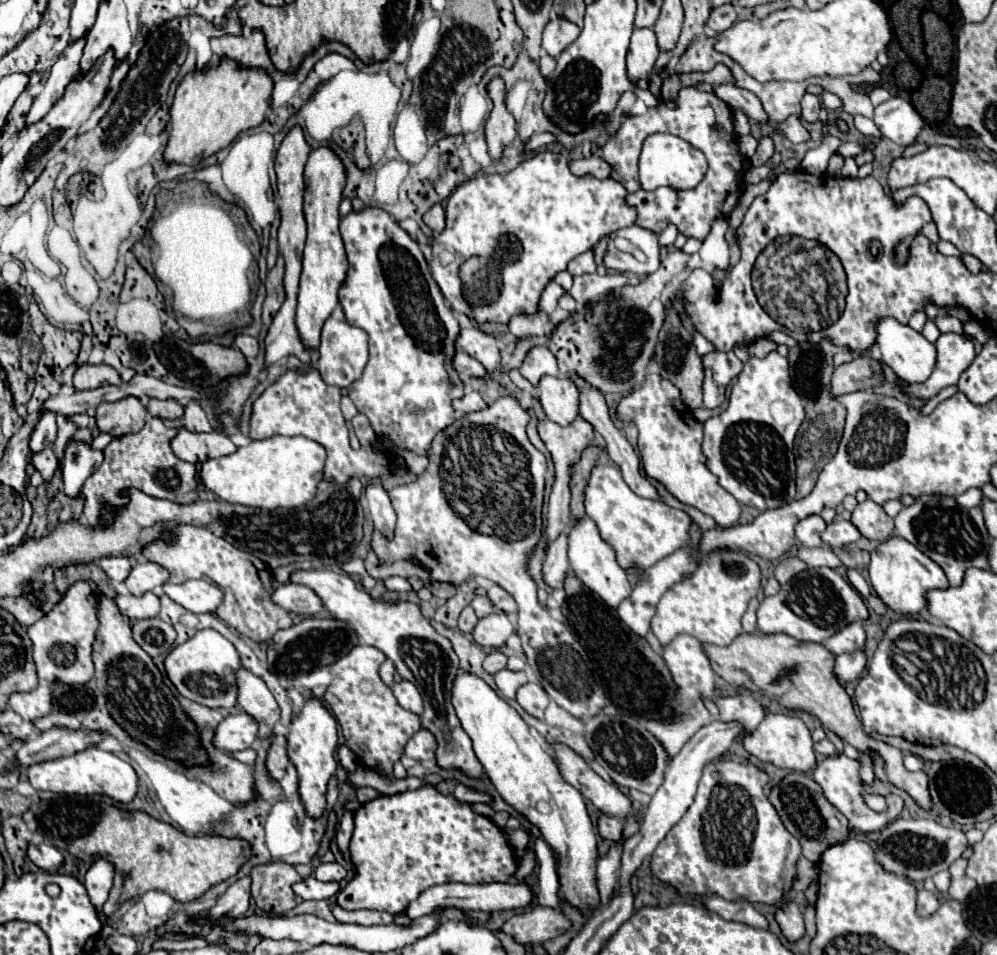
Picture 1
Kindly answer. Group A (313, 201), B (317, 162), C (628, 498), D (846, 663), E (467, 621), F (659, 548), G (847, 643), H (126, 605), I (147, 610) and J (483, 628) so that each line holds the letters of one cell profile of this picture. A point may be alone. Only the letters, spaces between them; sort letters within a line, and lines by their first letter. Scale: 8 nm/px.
A B
C F
D
E
G
H I
J

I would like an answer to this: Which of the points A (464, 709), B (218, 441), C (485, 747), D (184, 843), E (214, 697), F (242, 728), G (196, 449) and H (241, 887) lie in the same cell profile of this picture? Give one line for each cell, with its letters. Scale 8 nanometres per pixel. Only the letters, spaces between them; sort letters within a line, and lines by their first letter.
A C
B G
D
E
F
H

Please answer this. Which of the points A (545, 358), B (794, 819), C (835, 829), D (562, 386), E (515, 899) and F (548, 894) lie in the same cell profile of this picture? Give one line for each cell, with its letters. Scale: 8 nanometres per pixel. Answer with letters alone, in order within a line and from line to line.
A
B C
D
E
F

